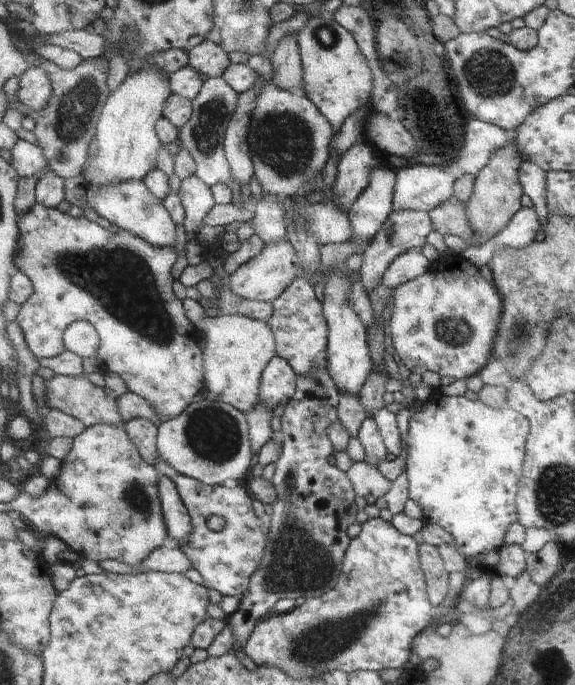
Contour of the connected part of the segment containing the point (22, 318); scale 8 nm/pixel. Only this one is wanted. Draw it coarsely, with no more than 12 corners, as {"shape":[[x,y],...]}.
{"shape":[[35,204],[15,321],[37,358],[96,362],[169,419],[205,384],[173,248]]}

